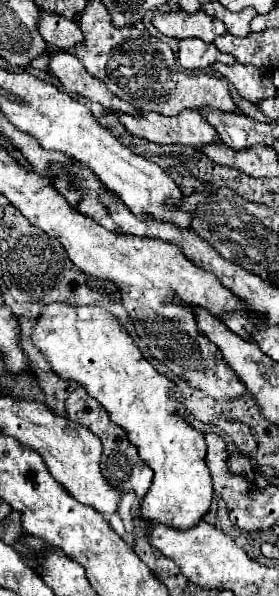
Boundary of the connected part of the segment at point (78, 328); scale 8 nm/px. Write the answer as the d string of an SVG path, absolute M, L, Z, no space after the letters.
M52 303L44 307L44 315L34 327L32 341L60 379L82 385L86 393L108 411L110 421L126 431L140 459L154 471L154 481L144 495L138 517L166 523L180 531L204 519L214 493L212 475L204 459L204 433L194 429L186 417L180 415L184 395L142 357L132 337L122 331L118 319L102 307Z

